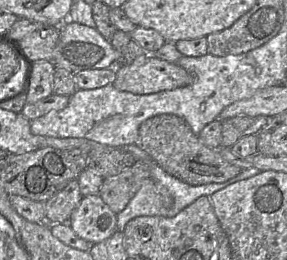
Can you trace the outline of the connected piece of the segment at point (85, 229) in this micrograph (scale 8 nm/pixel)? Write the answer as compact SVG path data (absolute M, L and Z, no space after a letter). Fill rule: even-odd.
M99 194L82 197L68 223L77 236L91 244L102 242L118 231L116 214Z

